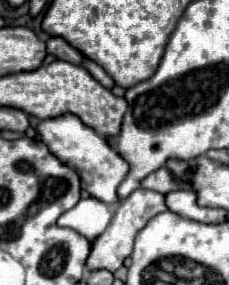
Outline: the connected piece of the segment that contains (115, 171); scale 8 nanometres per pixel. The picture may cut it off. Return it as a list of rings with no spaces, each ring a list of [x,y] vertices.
[[[72,113],[44,119],[38,123],[36,131],[38,131],[42,143],[50,149],[50,153],[58,161],[76,169],[76,173],[80,175],[80,181],[82,181],[82,189],[86,189],[92,197],[96,197],[108,205],[118,203],[116,189],[124,181],[130,167],[126,165],[126,161],[122,157],[118,157],[118,153],[110,147],[110,143],[104,137],[100,137],[92,127],[84,125],[82,119]]]

